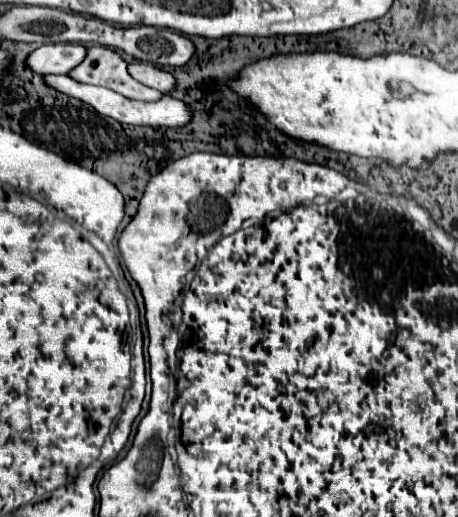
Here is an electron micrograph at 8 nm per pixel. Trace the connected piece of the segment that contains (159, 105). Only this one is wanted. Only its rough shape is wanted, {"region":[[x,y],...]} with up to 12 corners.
{"region":[[44,76],[50,88],[132,126],[176,128],[186,104],[162,96],[138,102],[70,76]]}

